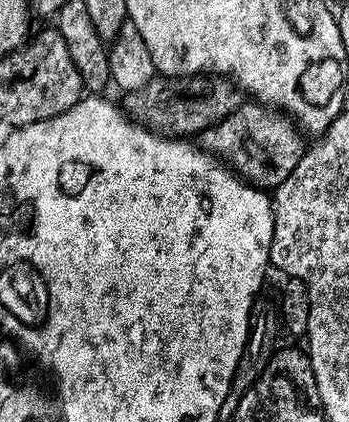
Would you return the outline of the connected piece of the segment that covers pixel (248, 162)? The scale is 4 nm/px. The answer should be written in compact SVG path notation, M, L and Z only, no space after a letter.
M253 100L243 101L242 106L231 115L212 124L200 135L203 150L221 158L249 186L267 192L273 192L280 184L284 184L284 180L288 180L288 176L292 176L296 164L300 164L302 155L308 149L305 140L297 125L281 110Z

